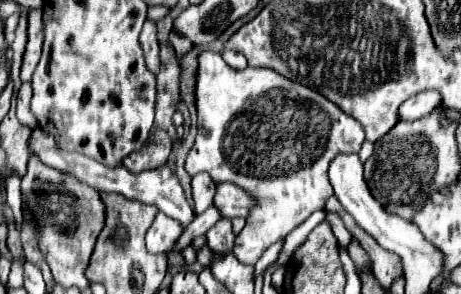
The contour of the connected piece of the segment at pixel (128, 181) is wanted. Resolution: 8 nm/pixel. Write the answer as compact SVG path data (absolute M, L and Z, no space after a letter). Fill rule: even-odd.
M34 128L32 130L32 138L28 140L28 146L32 150L34 156L38 156L46 166L52 166L60 172L68 172L76 178L80 178L84 184L96 188L96 190L102 190L102 192L114 192L114 194L122 194L130 200L140 200L144 204L152 204L156 206L160 212L164 212L166 216L178 220L182 224L182 228L188 228L188 224L192 222L194 218L194 212L192 208L188 206L186 198L184 198L184 192L182 192L182 186L178 182L178 178L174 176L174 172L170 168L156 168L156 170L146 170L146 172L140 172L140 174L132 174L128 168L124 166L118 166L118 168L106 168L102 166L100 162L92 160L92 158L86 158L82 154L76 154L76 152L66 152L62 148L56 146L54 138L50 138L48 134L44 134L40 128Z

